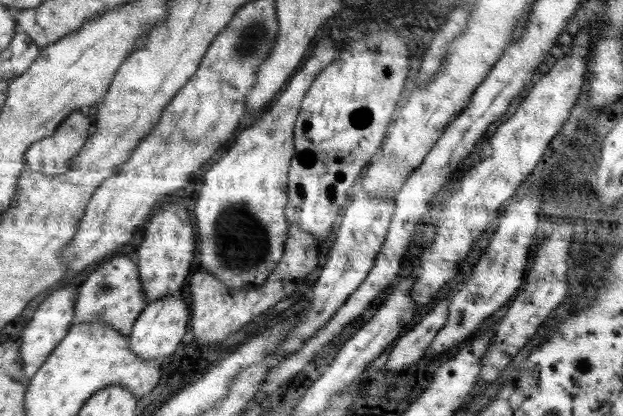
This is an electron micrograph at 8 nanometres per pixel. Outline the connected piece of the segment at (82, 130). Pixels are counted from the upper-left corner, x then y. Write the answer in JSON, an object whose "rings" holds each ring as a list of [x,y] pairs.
{"rings":[[[83,110],[73,111],[57,126],[55,133],[30,145],[24,155],[27,167],[47,177],[67,173],[71,159],[80,153],[92,128]]]}

